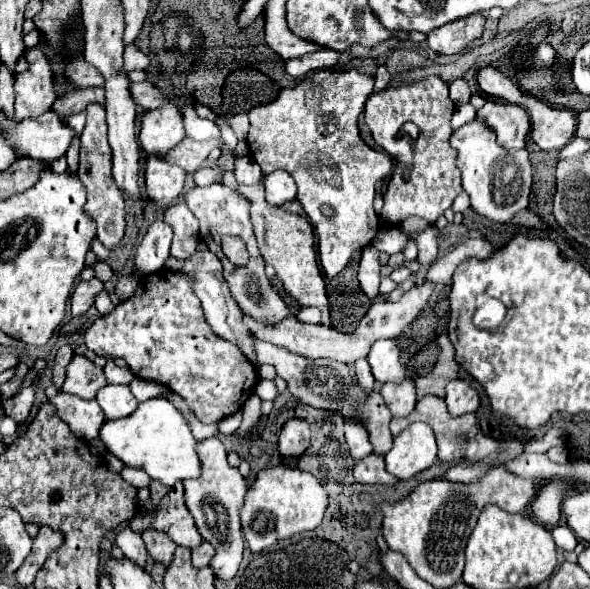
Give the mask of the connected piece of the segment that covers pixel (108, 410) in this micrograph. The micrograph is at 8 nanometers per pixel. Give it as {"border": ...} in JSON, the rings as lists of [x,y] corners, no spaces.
{"border":[[[105,385],[95,399],[107,419],[123,419],[131,415],[139,405],[127,385]]]}

